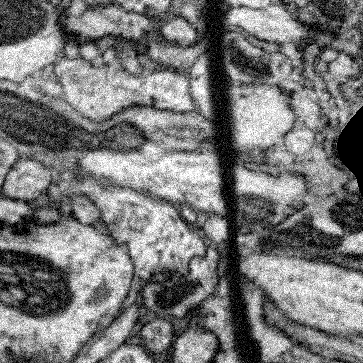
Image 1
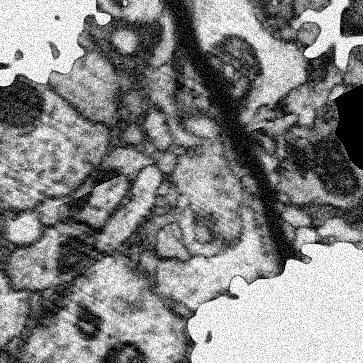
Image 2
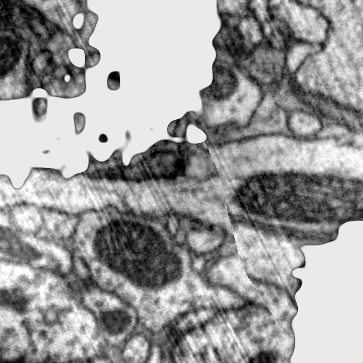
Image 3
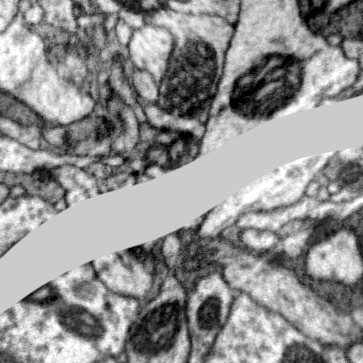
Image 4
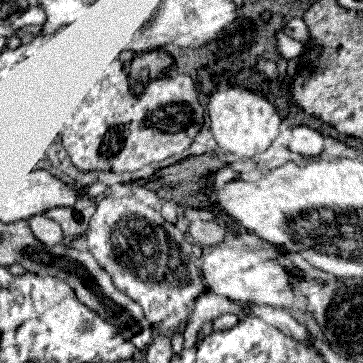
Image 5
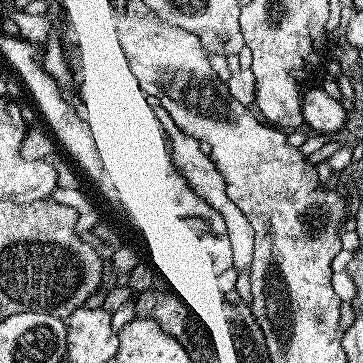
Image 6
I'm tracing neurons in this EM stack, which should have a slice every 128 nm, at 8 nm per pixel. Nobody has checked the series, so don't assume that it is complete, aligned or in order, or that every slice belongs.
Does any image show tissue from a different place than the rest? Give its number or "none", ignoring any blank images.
6

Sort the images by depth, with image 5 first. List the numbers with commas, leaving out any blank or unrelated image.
5, 3, 1, 2, 4

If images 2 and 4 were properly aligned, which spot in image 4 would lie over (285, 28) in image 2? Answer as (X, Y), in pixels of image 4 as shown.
(302, 14)

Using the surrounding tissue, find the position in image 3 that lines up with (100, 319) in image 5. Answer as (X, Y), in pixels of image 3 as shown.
(72, 310)

